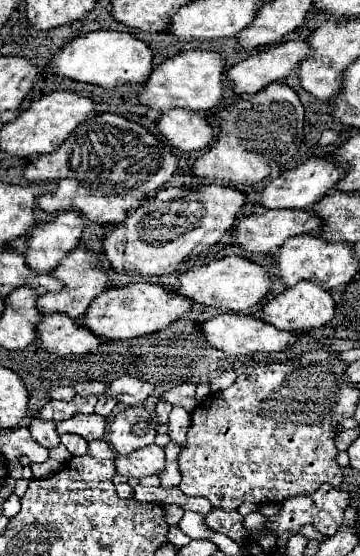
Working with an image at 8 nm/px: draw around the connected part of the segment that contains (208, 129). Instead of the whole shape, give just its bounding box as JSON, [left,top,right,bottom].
[157,109,215,151]

